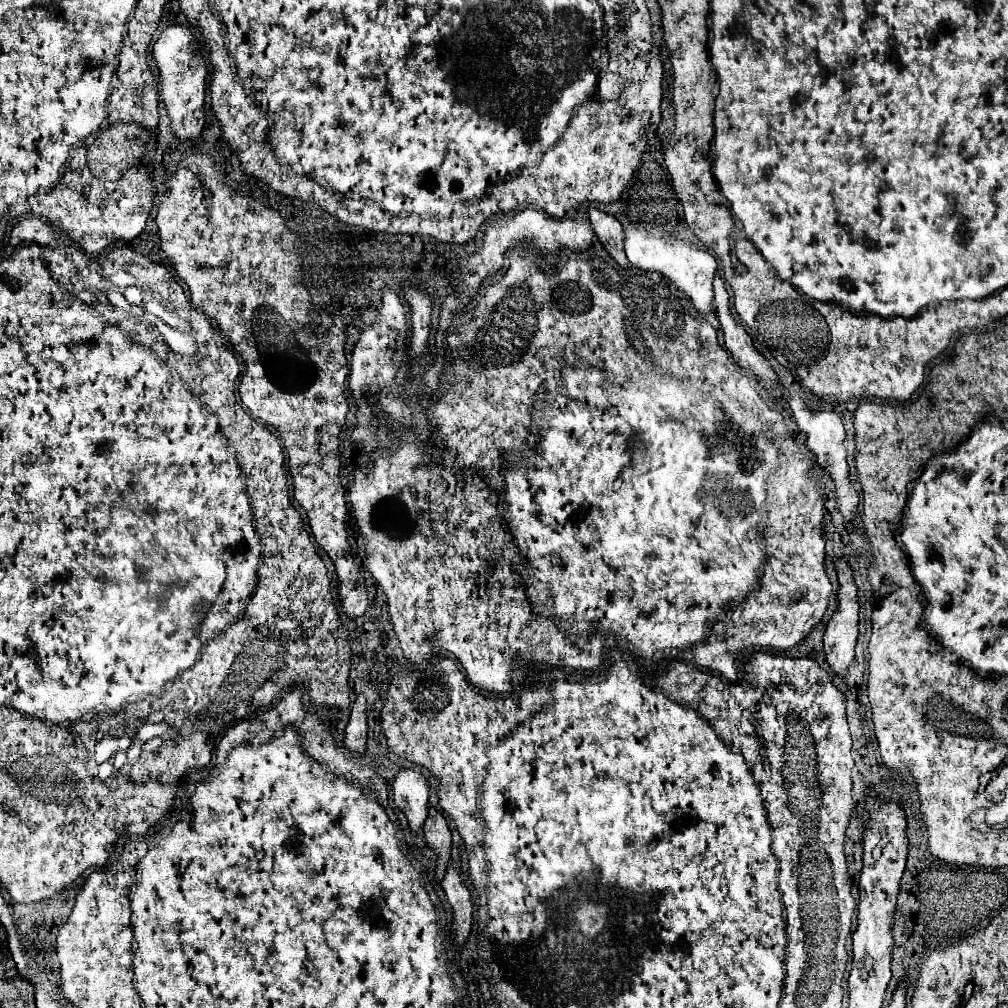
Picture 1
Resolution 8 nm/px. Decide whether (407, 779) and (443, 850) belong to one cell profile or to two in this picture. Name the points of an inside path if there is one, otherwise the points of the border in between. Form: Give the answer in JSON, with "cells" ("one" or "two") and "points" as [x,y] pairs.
{"cells":"two","points":[[422,829],[424,822],[427,820],[428,810],[430,806]]}

